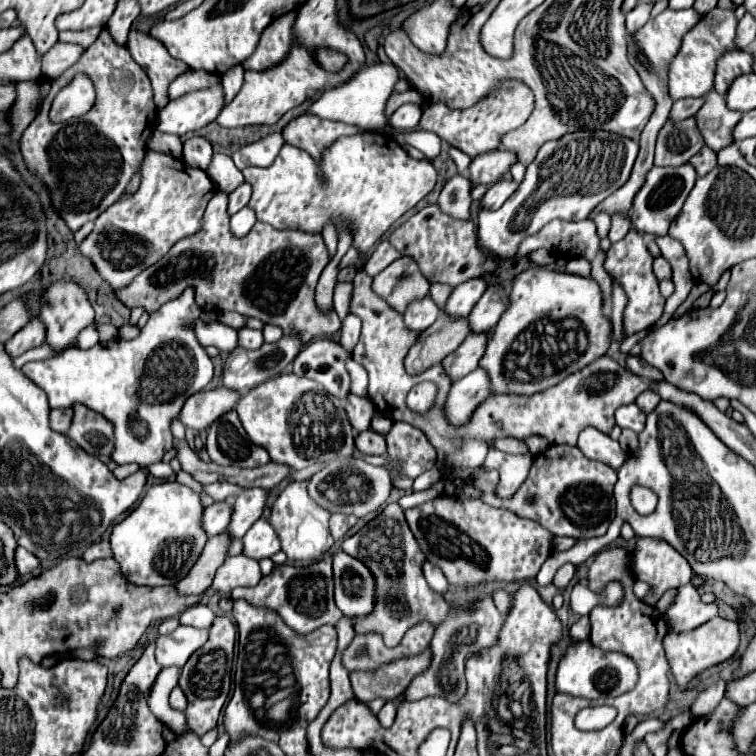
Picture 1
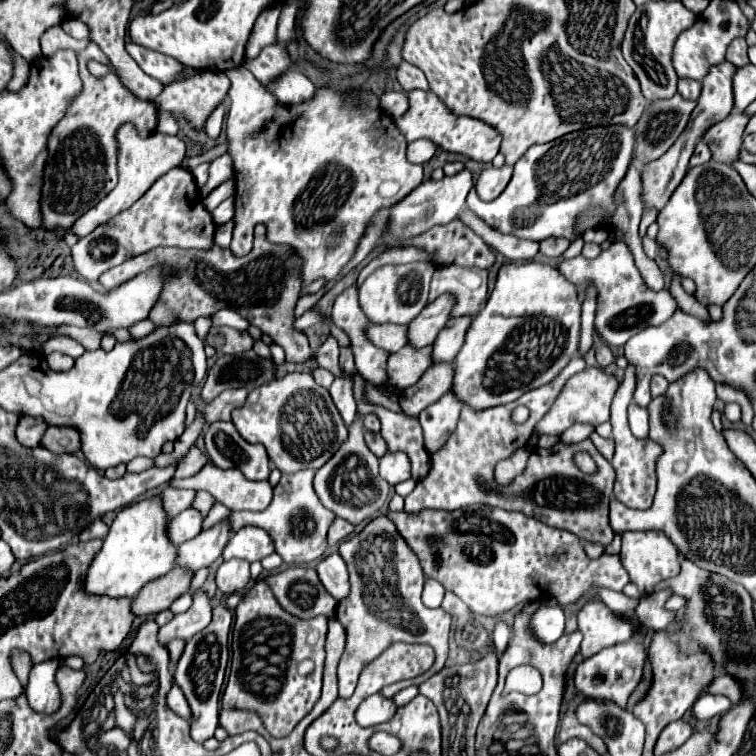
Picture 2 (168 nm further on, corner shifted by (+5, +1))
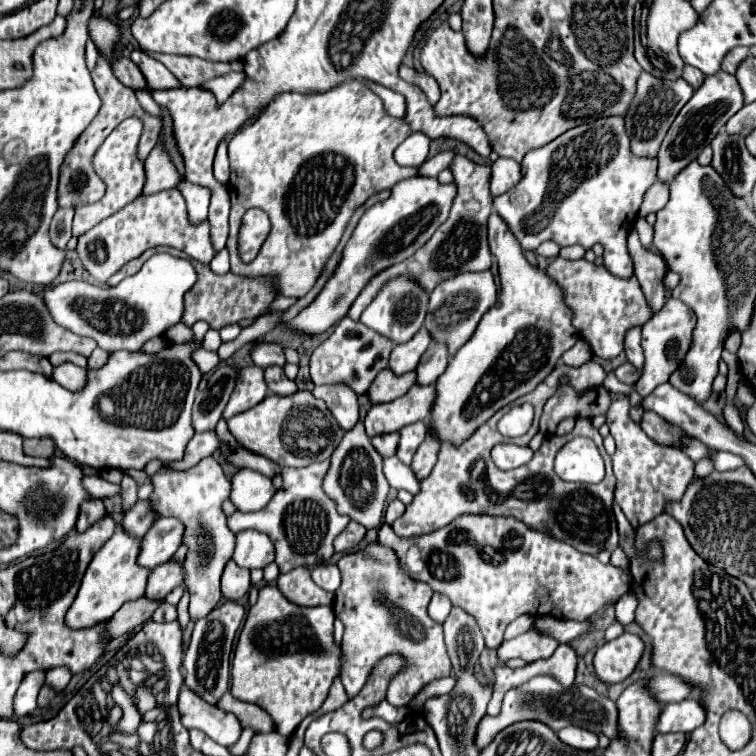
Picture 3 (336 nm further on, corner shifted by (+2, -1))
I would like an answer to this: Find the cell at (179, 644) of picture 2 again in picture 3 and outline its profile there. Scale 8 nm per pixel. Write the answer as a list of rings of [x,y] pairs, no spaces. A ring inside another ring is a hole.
[[[188,590],[185,591],[184,596],[182,596],[182,602],[177,605],[177,613],[178,620],[180,620],[180,624],[182,624],[182,628],[186,628],[186,624],[188,624],[190,620],[188,606],[189,606],[190,595]]]

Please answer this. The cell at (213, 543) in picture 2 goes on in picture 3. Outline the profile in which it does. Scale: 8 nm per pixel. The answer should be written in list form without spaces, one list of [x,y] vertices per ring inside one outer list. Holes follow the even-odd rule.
[[[166,562],[166,564],[162,564],[162,566],[158,566],[158,568],[154,568],[150,572],[144,598],[148,598],[148,600],[164,600],[166,594],[172,588],[184,584],[182,580],[184,580],[182,562]]]

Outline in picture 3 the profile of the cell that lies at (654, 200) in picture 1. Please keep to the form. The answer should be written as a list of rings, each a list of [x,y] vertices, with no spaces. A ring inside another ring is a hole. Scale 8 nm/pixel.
[[[718,70],[716,74],[706,76],[702,88],[694,92],[694,96],[686,102],[686,106],[674,118],[674,122],[658,150],[658,180],[672,182],[674,176],[682,168],[686,168],[688,162],[696,160],[696,156],[710,144],[710,140],[728,122],[728,118],[734,116],[742,106],[744,106],[742,90],[732,74]]]

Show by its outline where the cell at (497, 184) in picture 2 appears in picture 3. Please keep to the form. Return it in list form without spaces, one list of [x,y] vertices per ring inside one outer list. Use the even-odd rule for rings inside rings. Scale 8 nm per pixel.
[[[498,158],[492,164],[492,182],[490,182],[492,196],[500,196],[500,194],[508,192],[520,180],[522,180],[522,172],[520,172],[520,164],[516,160]]]

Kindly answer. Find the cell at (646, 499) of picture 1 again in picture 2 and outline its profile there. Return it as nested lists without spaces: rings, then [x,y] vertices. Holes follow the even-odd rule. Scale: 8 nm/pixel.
[[[627,366],[625,368],[625,378],[613,398],[613,404],[611,404],[611,426],[613,426],[613,440],[615,440],[615,456],[611,460],[613,468],[615,468],[615,474],[617,474],[617,480],[615,480],[615,498],[621,500],[625,506],[629,508],[639,508],[639,510],[645,510],[653,504],[653,494],[655,494],[655,460],[657,456],[661,454],[661,446],[655,444],[653,440],[645,438],[645,440],[639,440],[631,434],[629,430],[629,424],[627,424],[627,406],[631,404],[633,400],[633,392],[635,392],[635,370],[633,366]]]

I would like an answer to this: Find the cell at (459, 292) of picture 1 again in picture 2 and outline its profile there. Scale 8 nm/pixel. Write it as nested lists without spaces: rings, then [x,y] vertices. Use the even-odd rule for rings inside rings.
[[[443,294],[441,298],[429,302],[425,310],[409,324],[409,344],[415,348],[423,348],[435,342],[437,334],[443,330],[453,312],[453,298]]]

